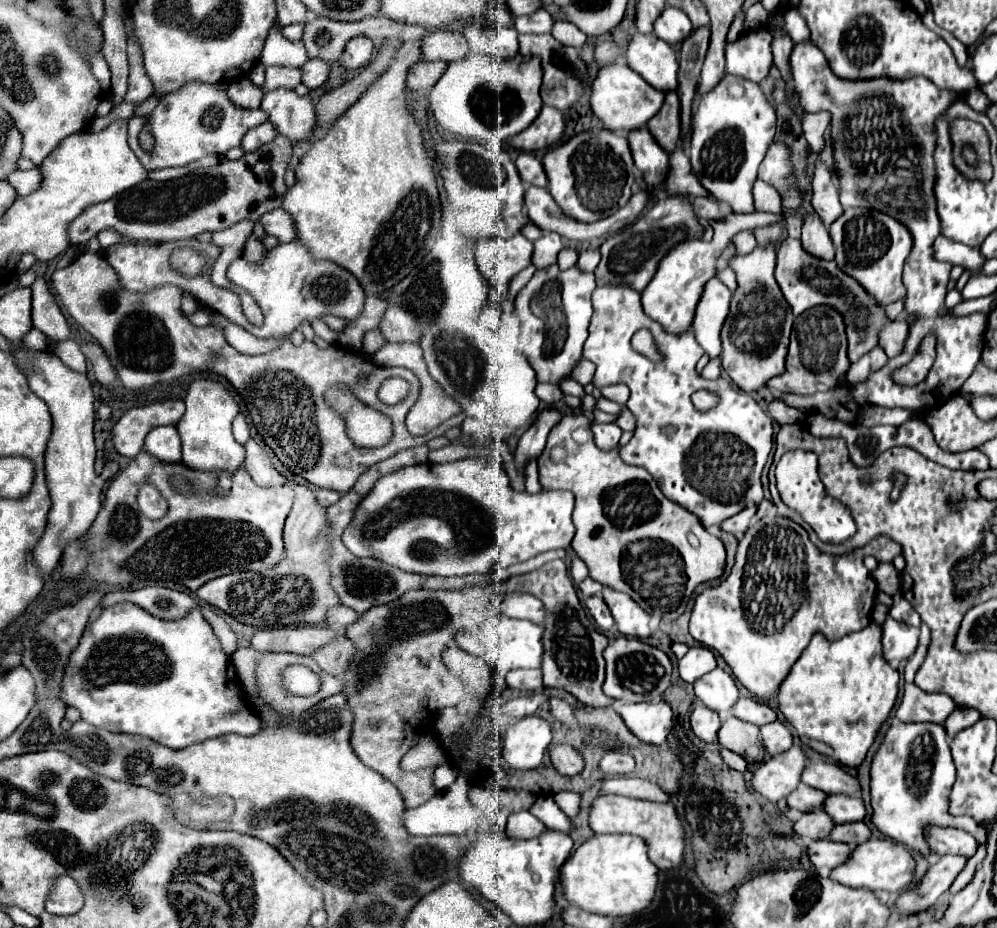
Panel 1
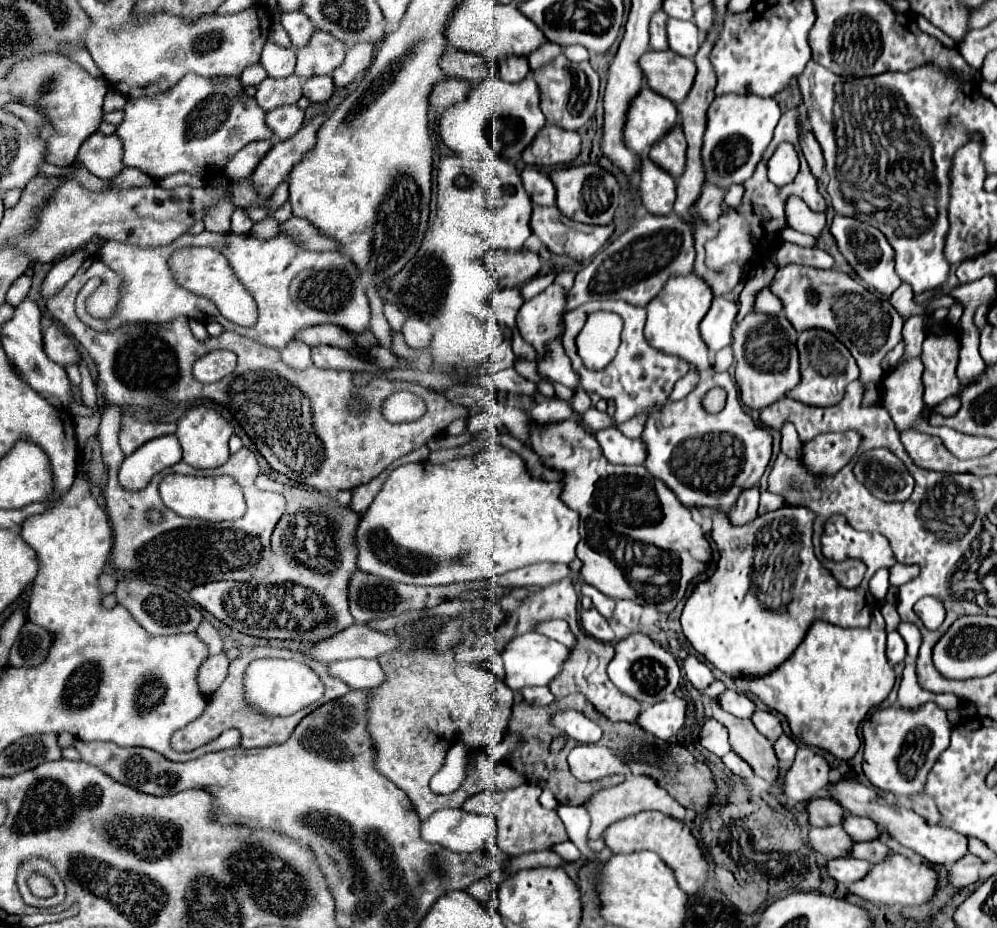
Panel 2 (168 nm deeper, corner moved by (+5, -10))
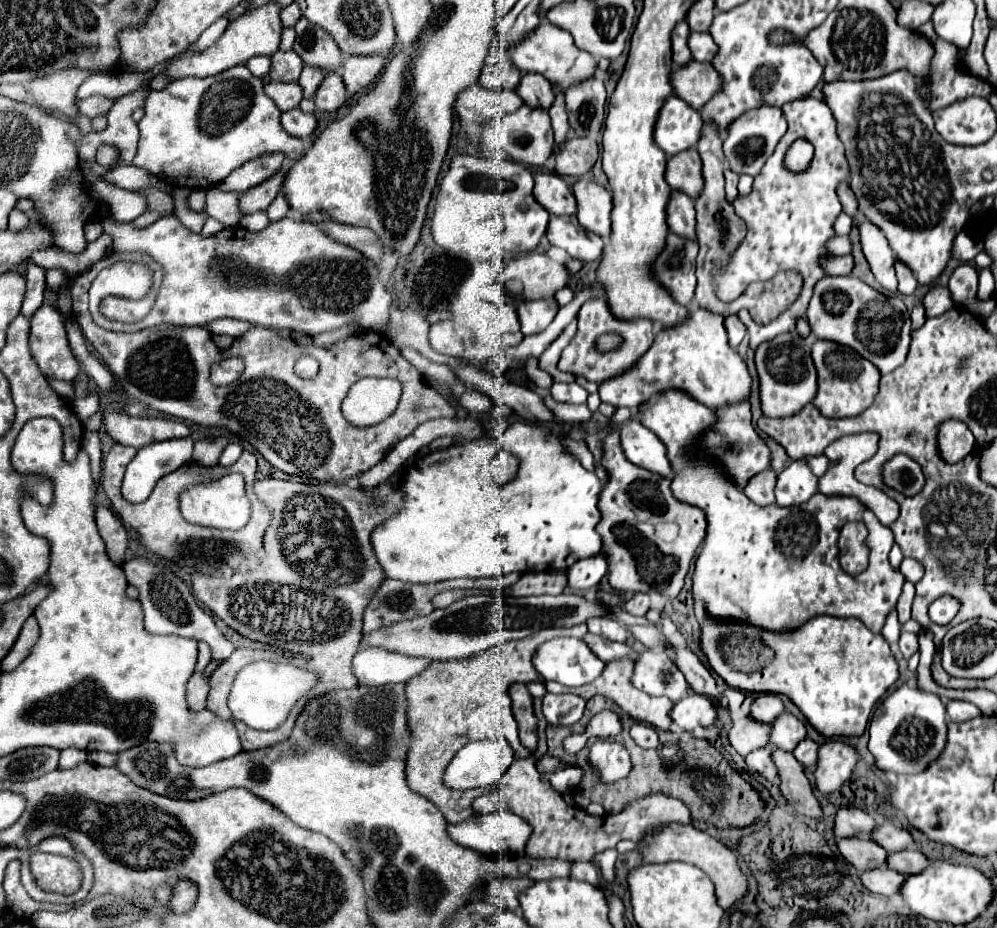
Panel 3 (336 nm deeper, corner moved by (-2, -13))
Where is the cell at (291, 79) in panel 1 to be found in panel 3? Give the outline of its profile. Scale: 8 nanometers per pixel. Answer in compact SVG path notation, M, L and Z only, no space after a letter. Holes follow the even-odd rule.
M270 81L270 83L266 83L264 89L266 89L266 95L278 105L280 111L294 109L302 101L302 87L298 83L276 83L276 81Z

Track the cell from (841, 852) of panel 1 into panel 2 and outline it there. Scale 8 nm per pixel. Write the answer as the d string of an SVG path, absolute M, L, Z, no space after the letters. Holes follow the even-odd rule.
M847 856L847 858L835 858L835 860L829 860L825 864L827 874L833 880L841 882L841 884L853 884L853 882L861 880L869 872L869 868L871 868L869 862L855 860L851 856Z

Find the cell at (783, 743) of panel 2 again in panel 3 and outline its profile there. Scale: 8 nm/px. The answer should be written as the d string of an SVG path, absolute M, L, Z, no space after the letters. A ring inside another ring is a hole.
M802 739L798 747L794 749L794 757L802 763L805 768L814 767L818 761L818 743L812 739Z

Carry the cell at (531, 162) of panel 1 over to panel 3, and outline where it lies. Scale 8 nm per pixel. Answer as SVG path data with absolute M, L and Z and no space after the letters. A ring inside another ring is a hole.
M536 173L534 181L534 197L550 215L576 215L576 197L562 177Z

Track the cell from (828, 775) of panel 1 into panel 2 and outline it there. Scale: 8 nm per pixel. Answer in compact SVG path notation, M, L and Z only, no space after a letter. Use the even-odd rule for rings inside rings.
M841 778L837 782L831 782L829 794L831 794L831 800L835 800L839 806L843 806L849 814L871 818L873 822L879 824L879 828L887 830L897 842L901 842L903 846L907 846L913 852L917 852L919 856L923 856L929 864L949 868L951 864L955 864L959 858L963 858L967 854L967 838L963 834L955 834L955 830L951 830L947 826L931 826L925 818L915 814L911 808L901 808L897 804L889 804L873 788L867 788L853 778Z

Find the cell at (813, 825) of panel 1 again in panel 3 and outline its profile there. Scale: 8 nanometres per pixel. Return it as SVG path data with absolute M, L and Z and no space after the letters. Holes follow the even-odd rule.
M858 837L840 839L838 849L858 871L886 867L888 853L872 839L858 839Z

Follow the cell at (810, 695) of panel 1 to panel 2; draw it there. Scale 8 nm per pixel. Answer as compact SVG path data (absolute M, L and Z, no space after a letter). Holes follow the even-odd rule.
M879 608L873 610L871 622L867 628L839 628L827 622L813 622L811 630L805 636L805 642L795 650L789 662L783 662L771 676L751 680L747 686L751 692L771 710L785 716L793 736L807 744L825 748L837 760L851 760L859 746L859 724L871 708L877 708L893 690L895 672L885 656L885 622Z

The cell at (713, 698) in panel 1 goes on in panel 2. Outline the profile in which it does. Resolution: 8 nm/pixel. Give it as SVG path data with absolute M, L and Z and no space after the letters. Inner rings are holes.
M727 688L717 698L719 698L719 706L723 706L723 710L727 710L737 718L751 718L751 714L755 712L755 704L745 694L739 694L735 690Z

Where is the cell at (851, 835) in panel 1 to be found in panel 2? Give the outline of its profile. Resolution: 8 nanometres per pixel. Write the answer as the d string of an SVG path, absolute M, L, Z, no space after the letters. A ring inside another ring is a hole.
M871 840L871 842L855 842L855 846L851 848L851 858L861 858L867 860L871 864L881 862L887 856L887 846L881 844L879 840Z

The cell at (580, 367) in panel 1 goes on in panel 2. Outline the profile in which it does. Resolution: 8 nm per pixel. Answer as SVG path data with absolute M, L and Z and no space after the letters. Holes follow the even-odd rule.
M551 340L547 356L539 362L539 372L567 388L579 388L579 374L575 374L575 370L571 368L571 360L563 350L561 340Z

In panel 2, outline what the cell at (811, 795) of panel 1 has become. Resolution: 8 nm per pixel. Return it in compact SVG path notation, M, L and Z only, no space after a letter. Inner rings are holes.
M815 796L805 806L809 814L809 826L835 826L841 824L845 810L831 798Z

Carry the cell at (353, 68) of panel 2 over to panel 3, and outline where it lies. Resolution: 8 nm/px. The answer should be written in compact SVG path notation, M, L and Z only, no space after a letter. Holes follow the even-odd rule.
M352 55L344 59L344 85L350 93L358 93L370 87L386 65L384 55Z

